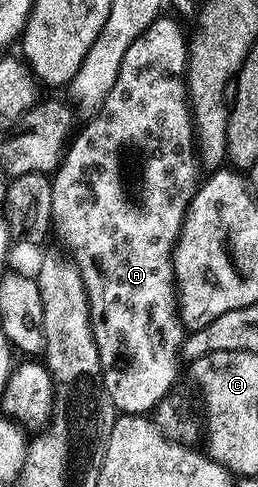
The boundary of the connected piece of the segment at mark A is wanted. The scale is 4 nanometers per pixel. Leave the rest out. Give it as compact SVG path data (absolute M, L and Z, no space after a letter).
M158 18L153 21L131 46L127 46L127 54L123 58L123 66L119 66L119 78L115 86L111 86L111 94L103 102L96 116L88 121L89 124L81 134L68 145L67 151L62 155L57 171L52 173L53 189L51 190L51 214L53 215L52 231L61 239L63 247L69 251L68 259L77 268L82 276L83 286L86 287L87 298L90 304L90 326L93 328L95 346L98 347L101 359L101 372L107 377L107 393L110 394L118 413L139 416L154 411L158 402L164 398L173 385L178 383L177 360L181 356L181 343L184 342L187 332L177 315L177 290L173 283L173 247L181 233L181 223L185 212L189 208L191 198L197 192L199 179L199 165L197 150L193 135L193 115L189 113L189 95L185 93L185 63L189 57L189 45L186 33L181 33L178 21Z

